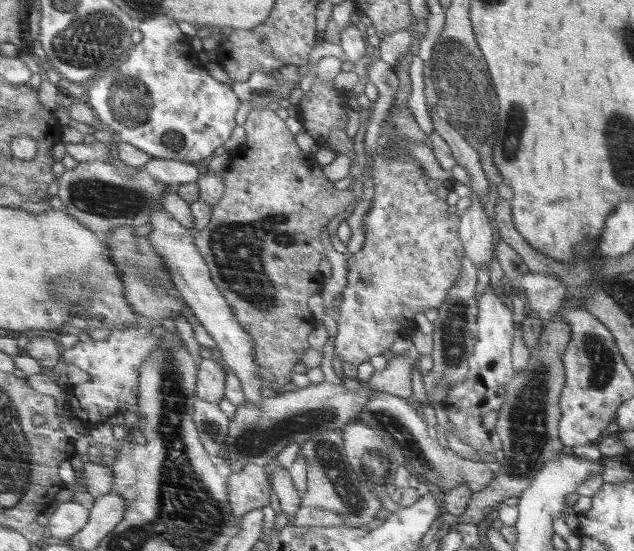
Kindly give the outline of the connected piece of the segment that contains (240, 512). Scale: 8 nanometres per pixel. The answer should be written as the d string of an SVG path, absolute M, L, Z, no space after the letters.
M249 464L227 478L229 502L237 519L253 509L270 505L272 486L264 467Z

